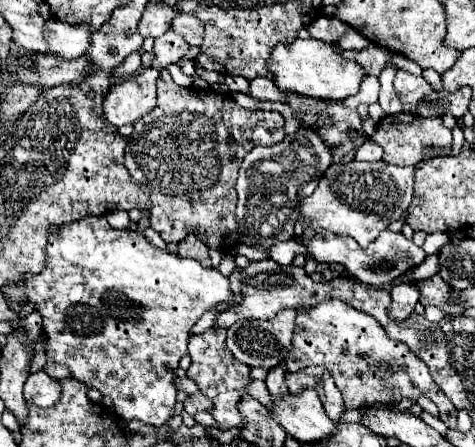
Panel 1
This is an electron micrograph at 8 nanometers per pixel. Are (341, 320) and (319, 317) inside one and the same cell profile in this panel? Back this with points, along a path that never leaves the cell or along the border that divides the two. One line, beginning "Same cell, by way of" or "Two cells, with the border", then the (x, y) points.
Same cell, by way of (341, 319)

